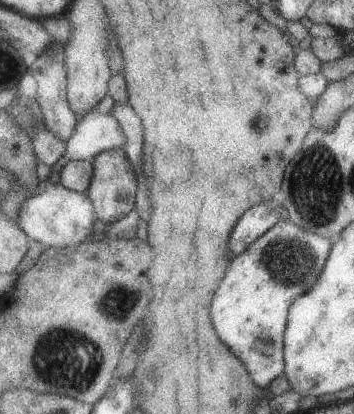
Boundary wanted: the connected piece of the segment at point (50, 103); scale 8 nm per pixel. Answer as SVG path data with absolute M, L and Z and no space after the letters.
M54 40L53 46L49 46L41 56L37 57L32 75L38 83L36 97L43 110L44 126L53 134L57 134L61 140L68 142L77 129L79 117L68 102L68 69L65 68L65 48L64 44Z

